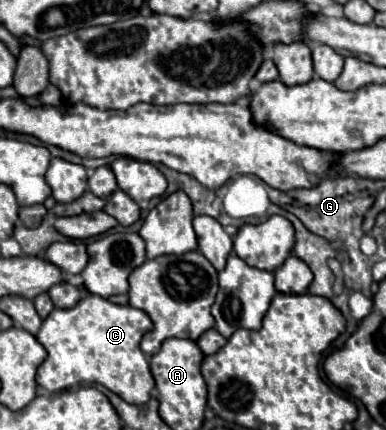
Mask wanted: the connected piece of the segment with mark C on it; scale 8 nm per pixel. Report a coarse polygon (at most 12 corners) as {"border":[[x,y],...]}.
{"border":[[86,295],[36,335],[36,383],[100,383],[142,405],[154,389],[148,313]]}

